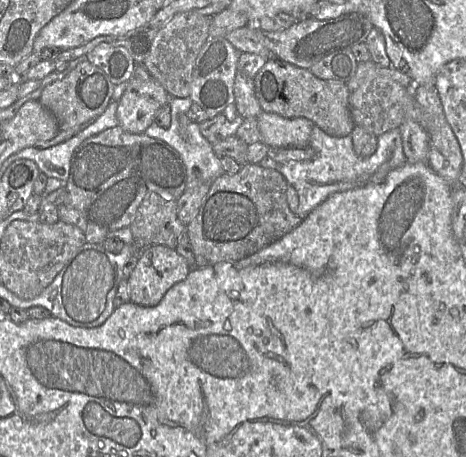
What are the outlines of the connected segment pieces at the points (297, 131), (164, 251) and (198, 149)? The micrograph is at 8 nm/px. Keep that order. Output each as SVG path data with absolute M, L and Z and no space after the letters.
M263 111L257 118L261 142L270 148L305 148L315 124L307 118L288 119Z
M163 245L145 247L127 279L131 302L157 305L172 286L187 278L190 270L186 259L175 249Z
M190 97L187 98L171 98L171 123L168 128L159 127L156 123L152 123L146 130L145 135L162 140L175 149L181 156L187 175L186 187L195 187L198 185L212 184L212 182L219 176L224 174L220 160L215 154L212 144L201 134L199 124L191 122L187 129L179 126L179 118L181 115L187 114L190 106L192 105Z

